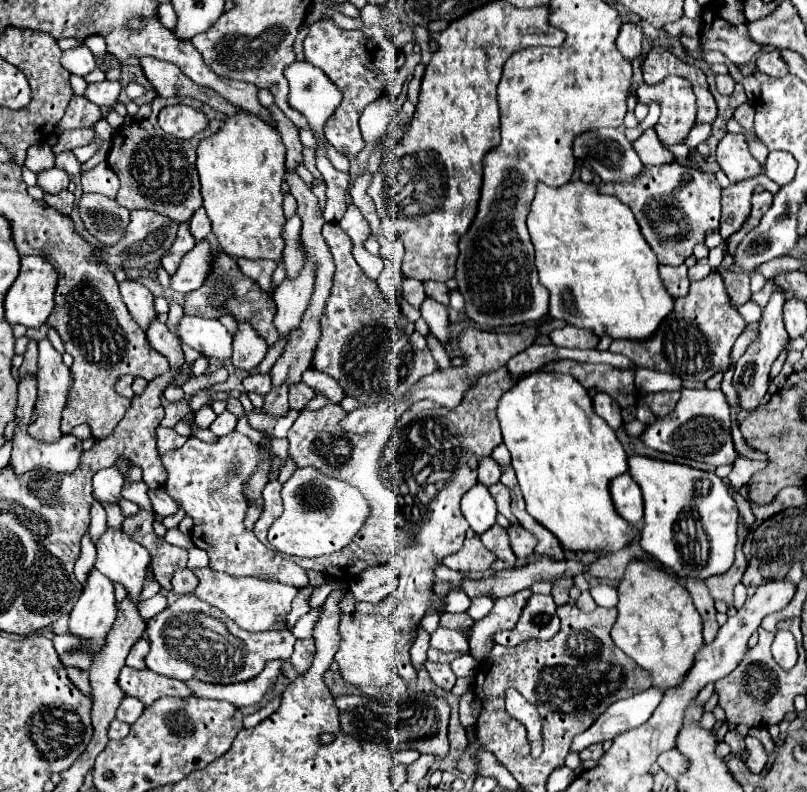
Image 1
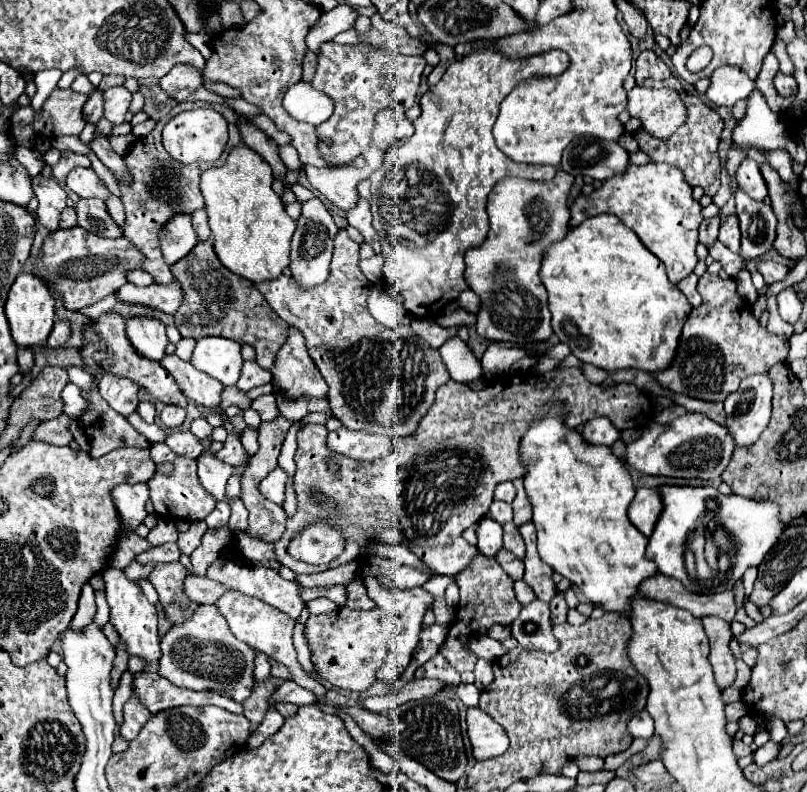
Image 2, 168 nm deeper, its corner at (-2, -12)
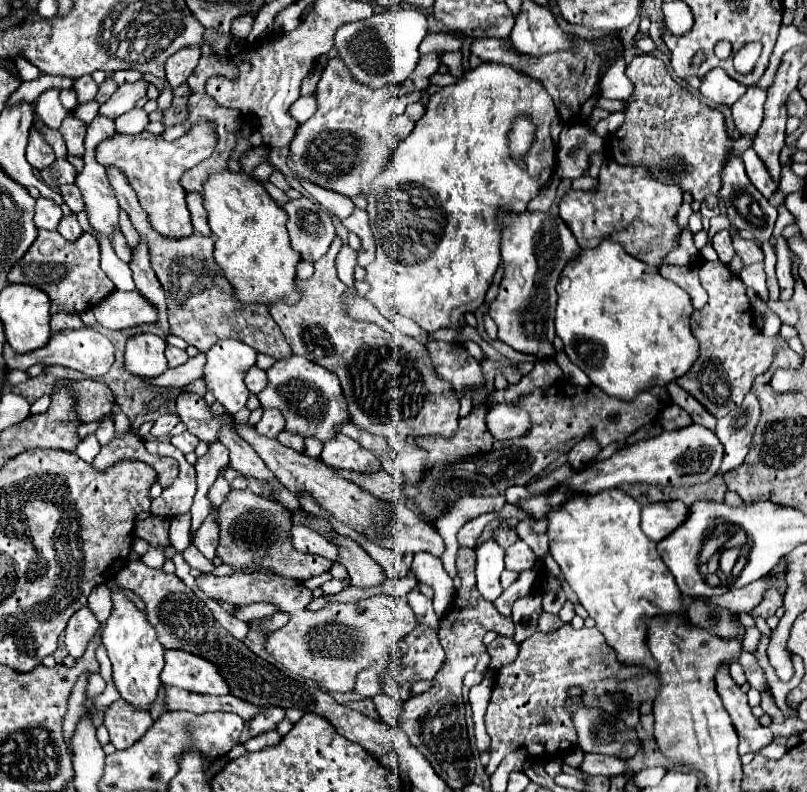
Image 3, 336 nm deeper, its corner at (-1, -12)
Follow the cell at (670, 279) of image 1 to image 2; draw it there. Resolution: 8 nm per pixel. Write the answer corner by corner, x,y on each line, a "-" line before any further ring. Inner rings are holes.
695,274
685,276
685,278
677,284
677,288
681,288
681,292
687,296
687,300
691,302
691,306
699,306
699,304
701,304
701,296
699,296
699,292
697,292
697,276
695,276

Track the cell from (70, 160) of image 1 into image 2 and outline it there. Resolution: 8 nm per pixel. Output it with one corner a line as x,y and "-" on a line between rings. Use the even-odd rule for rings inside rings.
75,168
67,176
67,186
81,198
99,198
107,200
111,196
109,188
93,172
93,168

